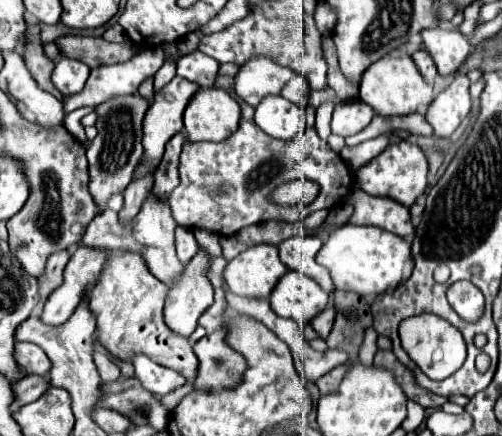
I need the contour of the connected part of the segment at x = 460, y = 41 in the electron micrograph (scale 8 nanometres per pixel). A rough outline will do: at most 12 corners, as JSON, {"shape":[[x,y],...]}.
{"shape":[[425,29],[421,37],[439,75],[449,77],[471,45],[457,29]]}

